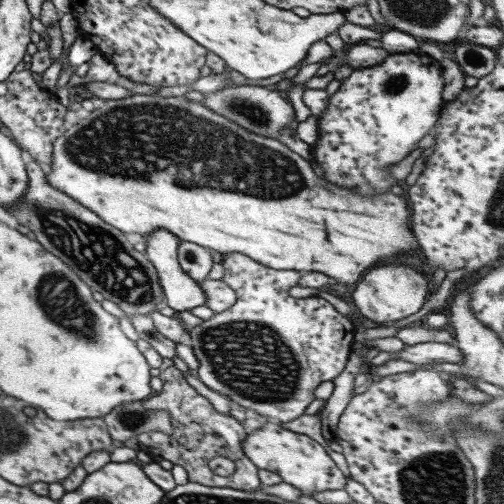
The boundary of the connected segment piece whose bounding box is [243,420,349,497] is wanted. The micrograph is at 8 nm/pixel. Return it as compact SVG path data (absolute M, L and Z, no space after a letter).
M268 420L260 430L247 434L243 442L244 455L259 469L275 472L284 482L292 484L301 491L302 496L326 490L343 490L349 478L344 476L342 470L330 458L326 448L304 434L286 430L278 422Z

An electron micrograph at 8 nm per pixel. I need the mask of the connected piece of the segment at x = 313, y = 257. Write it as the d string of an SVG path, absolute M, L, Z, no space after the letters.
M133 94L130 97L119 98L118 100L107 100L104 102L104 106L91 111L85 120L79 120L74 126L69 126L67 132L53 142L53 161L47 167L47 181L49 185L65 192L69 197L80 202L81 205L93 210L104 222L124 234L138 233L147 238L150 233L156 232L156 230L168 230L182 241L193 242L211 249L217 257L223 257L226 253L245 254L268 268L295 270L301 273L323 272L333 281L343 282L348 286L349 284L356 284L362 278L362 274L368 268L376 266L378 262L388 262L388 260L392 262L398 256L404 256L404 252L418 250L418 242L410 230L412 228L410 226L410 210L408 210L408 204L402 202L400 195L394 195L390 192L359 195L338 185L333 185L324 178L316 176L309 158L296 154L278 139L254 134L238 126L235 122L230 122L230 120L214 114L214 112L210 112L210 109L204 106L202 102L193 102L186 97Z

